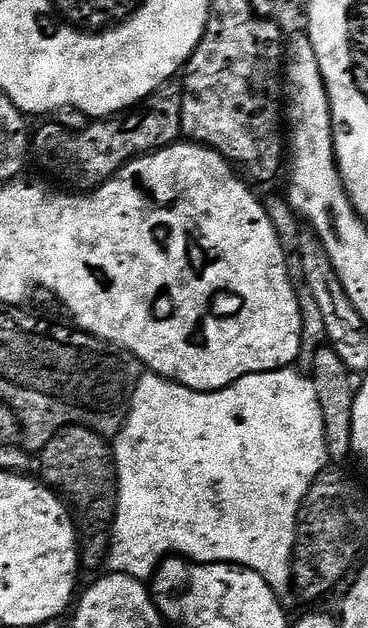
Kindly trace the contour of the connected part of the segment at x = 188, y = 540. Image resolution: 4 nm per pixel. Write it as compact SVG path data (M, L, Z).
M292 366L272 372L249 374L216 392L198 392L186 388L184 384L177 384L174 380L156 376L150 370L144 371L131 403L129 418L113 440L115 469L119 475L119 506L115 511L115 526L111 529L111 553L106 562L106 567L111 572L147 582L154 577L164 560L177 555L196 560L199 564L240 564L242 568L252 568L254 572L261 574L261 578L265 578L276 590L292 587L295 545L303 506L311 487L324 475L328 467L326 464L329 464L326 424L319 390L310 375L302 376L297 369L298 367Z

